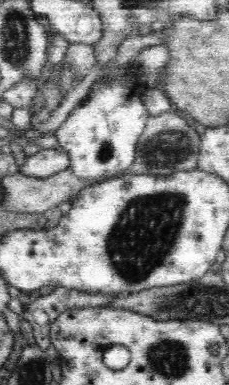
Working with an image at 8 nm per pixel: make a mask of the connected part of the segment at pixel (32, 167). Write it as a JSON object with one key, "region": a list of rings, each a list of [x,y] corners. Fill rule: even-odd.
{"region":[[[61,145],[52,149],[41,149],[33,156],[27,156],[19,166],[19,173],[30,177],[47,178],[70,166],[69,153]]]}

